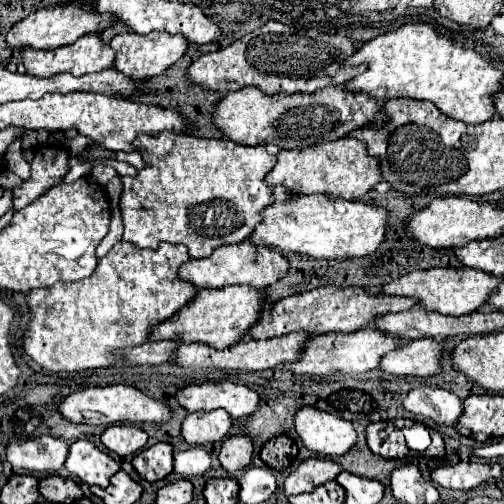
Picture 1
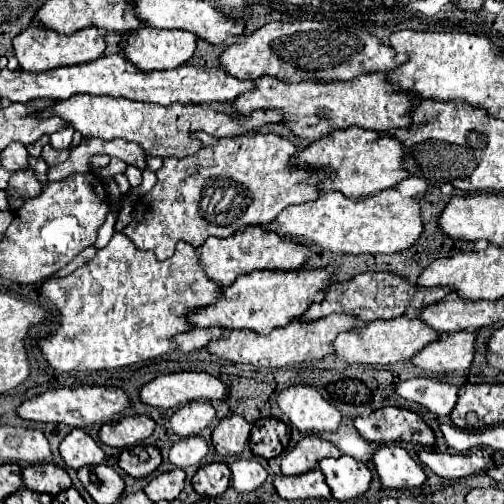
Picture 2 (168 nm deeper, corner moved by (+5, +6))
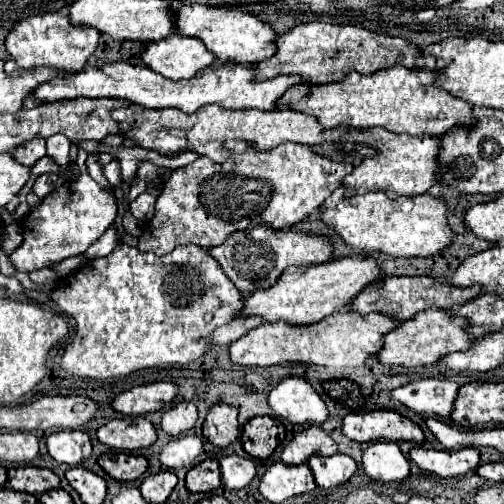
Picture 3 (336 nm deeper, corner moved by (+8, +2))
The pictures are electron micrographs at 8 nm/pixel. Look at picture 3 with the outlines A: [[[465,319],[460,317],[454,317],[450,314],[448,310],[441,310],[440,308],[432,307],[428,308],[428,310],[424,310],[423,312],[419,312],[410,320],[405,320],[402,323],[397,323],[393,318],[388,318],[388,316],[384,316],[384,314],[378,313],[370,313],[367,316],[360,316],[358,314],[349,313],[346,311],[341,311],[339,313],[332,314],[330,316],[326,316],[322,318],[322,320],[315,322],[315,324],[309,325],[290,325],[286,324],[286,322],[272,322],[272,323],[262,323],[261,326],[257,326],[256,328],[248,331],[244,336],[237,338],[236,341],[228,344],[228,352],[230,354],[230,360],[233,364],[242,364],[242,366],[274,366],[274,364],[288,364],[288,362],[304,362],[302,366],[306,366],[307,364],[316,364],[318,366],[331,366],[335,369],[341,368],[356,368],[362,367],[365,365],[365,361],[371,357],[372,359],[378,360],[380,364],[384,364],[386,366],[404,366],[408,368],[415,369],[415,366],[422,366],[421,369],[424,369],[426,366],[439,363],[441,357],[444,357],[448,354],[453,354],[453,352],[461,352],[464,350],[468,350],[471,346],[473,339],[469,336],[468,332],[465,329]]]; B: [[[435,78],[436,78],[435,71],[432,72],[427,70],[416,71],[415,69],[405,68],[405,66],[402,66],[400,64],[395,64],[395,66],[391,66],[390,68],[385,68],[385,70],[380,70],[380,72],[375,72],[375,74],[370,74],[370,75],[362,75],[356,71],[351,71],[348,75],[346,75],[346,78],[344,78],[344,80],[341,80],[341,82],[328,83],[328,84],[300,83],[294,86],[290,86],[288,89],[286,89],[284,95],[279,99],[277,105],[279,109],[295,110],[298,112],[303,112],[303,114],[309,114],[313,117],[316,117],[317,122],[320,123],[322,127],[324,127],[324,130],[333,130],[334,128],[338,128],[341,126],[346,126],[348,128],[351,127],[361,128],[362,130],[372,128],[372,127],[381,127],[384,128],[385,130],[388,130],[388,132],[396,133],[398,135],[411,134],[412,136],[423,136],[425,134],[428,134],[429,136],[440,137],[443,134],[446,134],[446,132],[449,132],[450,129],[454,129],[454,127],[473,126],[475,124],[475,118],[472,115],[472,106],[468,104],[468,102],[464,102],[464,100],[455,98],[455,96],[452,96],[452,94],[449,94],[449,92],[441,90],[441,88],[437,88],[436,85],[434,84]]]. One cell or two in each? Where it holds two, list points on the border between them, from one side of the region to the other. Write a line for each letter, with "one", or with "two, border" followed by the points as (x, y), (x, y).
A: two, border (397, 323), (381, 338), (380, 349), (370, 356)
B: one

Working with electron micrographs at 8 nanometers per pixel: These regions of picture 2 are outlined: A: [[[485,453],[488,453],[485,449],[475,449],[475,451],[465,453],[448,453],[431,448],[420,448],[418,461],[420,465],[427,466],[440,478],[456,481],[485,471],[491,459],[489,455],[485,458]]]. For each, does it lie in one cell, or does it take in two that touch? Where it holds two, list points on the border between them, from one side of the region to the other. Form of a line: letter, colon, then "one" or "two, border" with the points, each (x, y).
A: one

